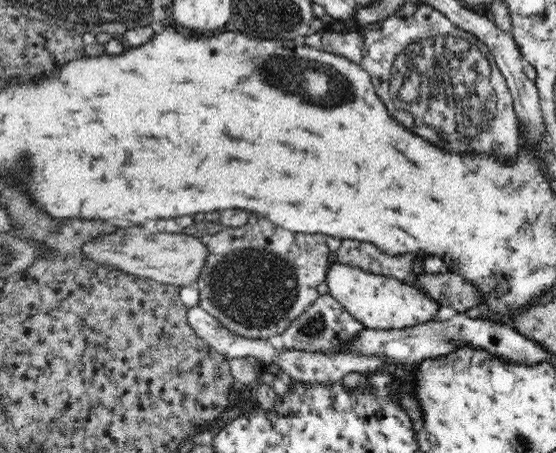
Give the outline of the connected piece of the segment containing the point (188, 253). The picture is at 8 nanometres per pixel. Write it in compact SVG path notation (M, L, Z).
M141 224L123 225L112 234L90 239L83 244L82 252L85 258L100 266L109 266L126 274L178 287L194 284L209 253L197 235L160 231L155 234Z

